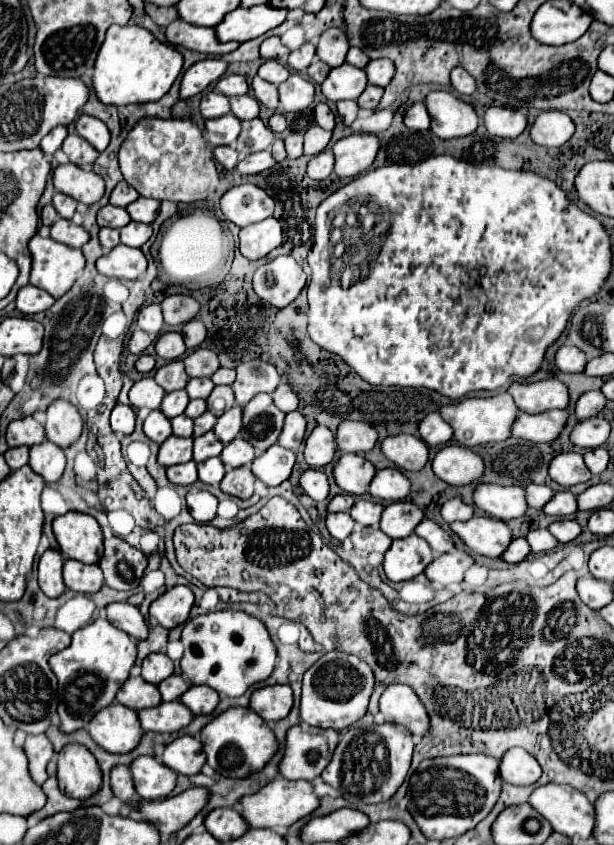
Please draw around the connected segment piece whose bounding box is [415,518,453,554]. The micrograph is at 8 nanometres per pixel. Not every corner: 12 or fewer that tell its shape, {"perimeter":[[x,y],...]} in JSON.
{"perimeter":[[429,518],[421,520],[415,534],[425,538],[435,554],[453,548],[451,536]]}

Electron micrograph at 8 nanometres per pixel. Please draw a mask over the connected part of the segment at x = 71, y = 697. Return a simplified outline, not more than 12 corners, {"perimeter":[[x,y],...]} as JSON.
{"perimeter":[[97,618],[51,656],[61,730],[115,700],[137,658]]}

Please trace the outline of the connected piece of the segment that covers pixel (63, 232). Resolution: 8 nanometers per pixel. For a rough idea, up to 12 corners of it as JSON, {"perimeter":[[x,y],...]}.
{"perimeter":[[57,218],[51,226],[55,242],[81,248],[89,234],[71,220]]}

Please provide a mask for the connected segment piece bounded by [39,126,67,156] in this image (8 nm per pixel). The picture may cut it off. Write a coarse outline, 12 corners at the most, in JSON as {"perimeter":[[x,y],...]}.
{"perimeter":[[57,126],[41,140],[39,148],[51,156],[61,148],[67,128]]}

